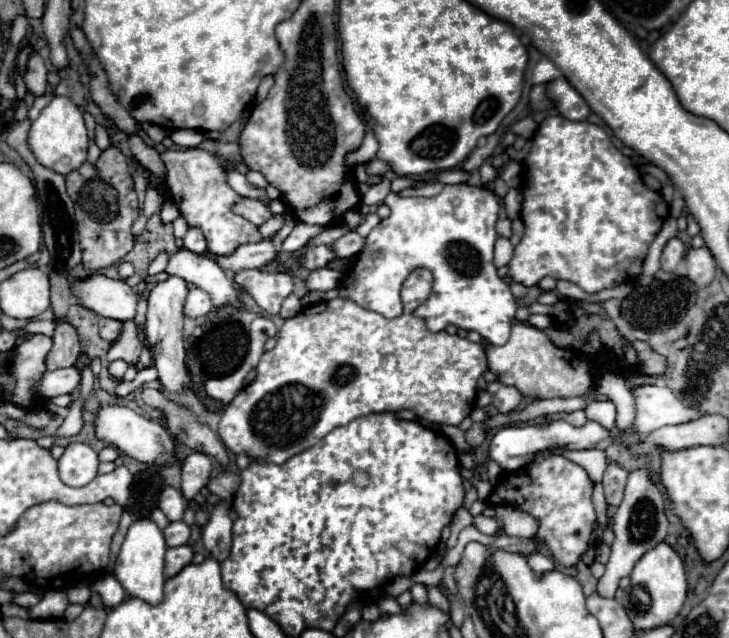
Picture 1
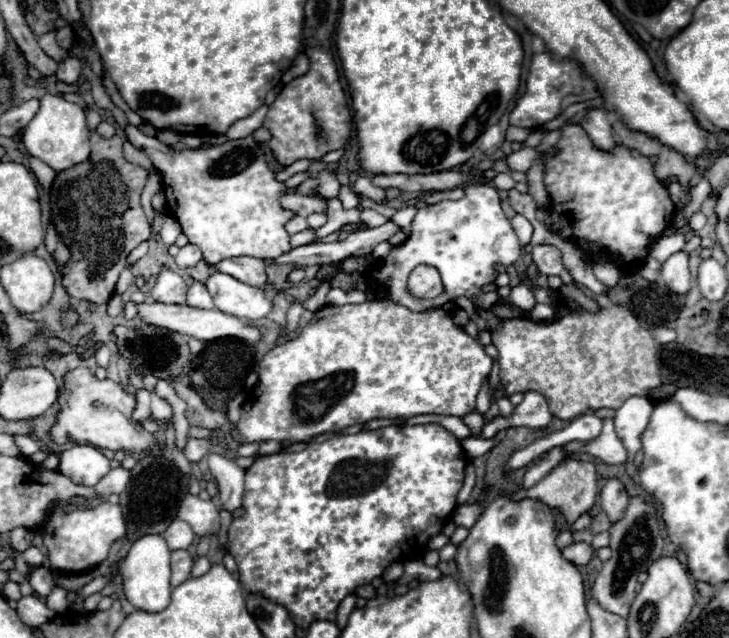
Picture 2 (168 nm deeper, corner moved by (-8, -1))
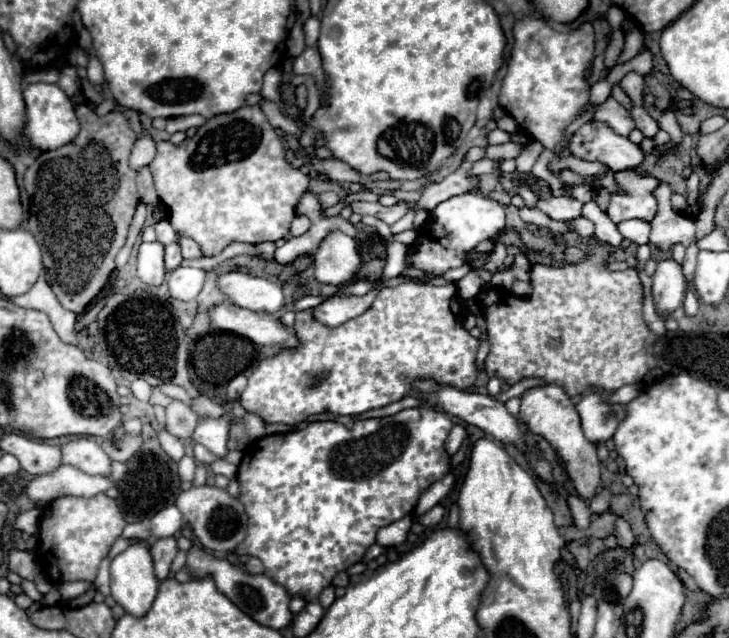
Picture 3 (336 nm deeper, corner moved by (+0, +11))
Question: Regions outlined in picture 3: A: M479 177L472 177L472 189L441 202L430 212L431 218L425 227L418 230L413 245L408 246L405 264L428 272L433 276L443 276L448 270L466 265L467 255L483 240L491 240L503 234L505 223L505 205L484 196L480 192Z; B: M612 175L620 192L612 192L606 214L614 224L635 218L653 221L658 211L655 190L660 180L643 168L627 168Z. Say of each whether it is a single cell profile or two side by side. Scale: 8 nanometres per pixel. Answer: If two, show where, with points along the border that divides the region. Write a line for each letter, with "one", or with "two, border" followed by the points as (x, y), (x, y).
A: one
B: one

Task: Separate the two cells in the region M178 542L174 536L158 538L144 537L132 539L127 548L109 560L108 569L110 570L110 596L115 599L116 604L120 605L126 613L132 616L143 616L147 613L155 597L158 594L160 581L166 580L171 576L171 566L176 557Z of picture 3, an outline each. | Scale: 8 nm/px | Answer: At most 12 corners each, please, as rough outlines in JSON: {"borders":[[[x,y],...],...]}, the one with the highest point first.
{"borders":[[[174,536],[151,540],[155,576],[171,576],[178,542]],[[151,538],[109,560],[110,596],[143,616],[158,594]]]}

